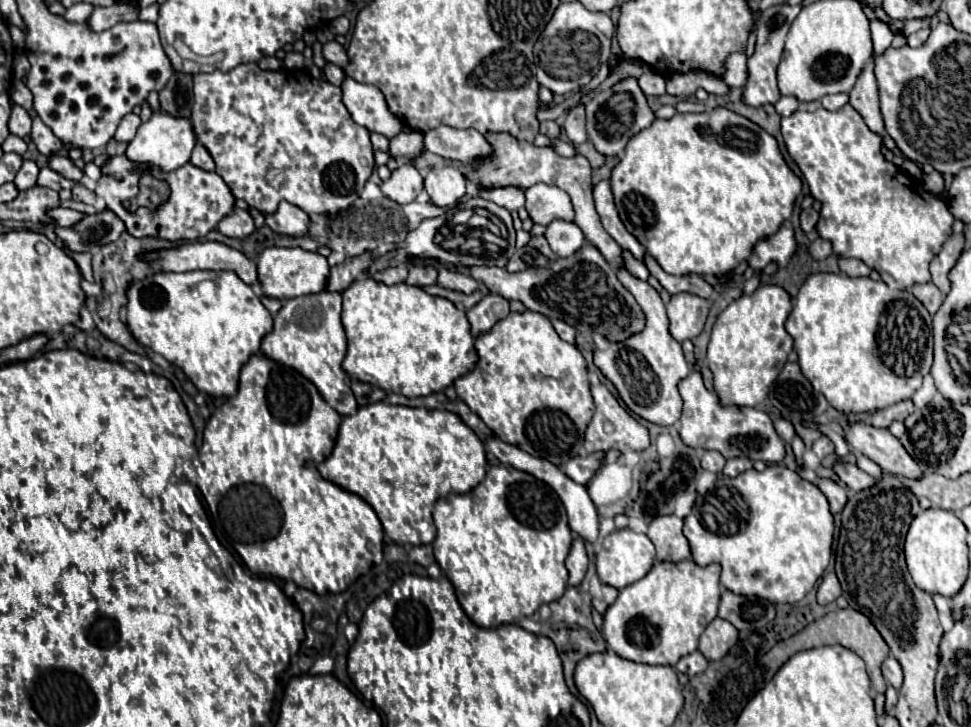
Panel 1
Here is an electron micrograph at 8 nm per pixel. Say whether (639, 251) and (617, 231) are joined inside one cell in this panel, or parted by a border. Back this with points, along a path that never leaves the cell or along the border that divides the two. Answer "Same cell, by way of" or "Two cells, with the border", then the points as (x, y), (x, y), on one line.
Same cell, by way of (626, 240)

